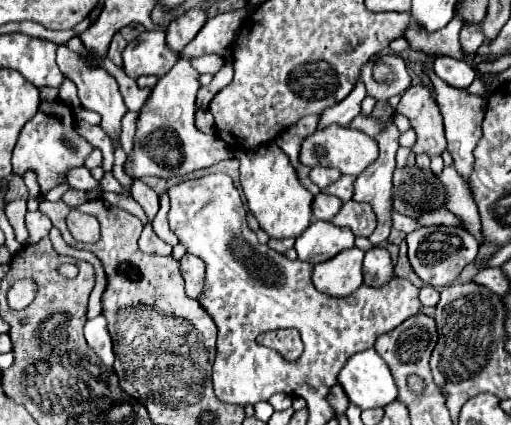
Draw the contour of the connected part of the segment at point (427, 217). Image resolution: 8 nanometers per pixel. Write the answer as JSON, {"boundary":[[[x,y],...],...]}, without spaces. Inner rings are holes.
{"boundary":[[[439,207],[439,211],[429,211],[417,217],[419,225],[459,225],[455,215],[451,215],[447,209]]]}

